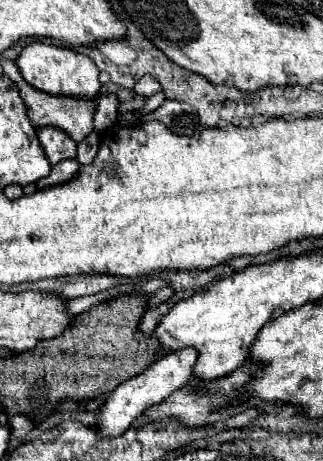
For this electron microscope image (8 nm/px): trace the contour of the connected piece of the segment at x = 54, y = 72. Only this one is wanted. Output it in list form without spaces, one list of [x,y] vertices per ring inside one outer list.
[[[30,42],[24,46],[24,50],[20,52],[16,66],[22,74],[22,78],[38,88],[44,90],[48,94],[64,94],[64,96],[84,96],[84,98],[96,98],[98,90],[100,90],[100,80],[98,80],[98,68],[96,64],[84,56],[78,54],[70,48],[62,48],[62,46],[54,46],[54,44],[46,44],[46,42]]]

